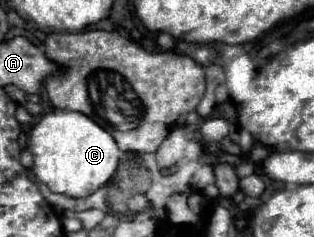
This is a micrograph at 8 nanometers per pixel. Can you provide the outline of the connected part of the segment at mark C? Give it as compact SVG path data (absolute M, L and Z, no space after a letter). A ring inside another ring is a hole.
M71 110L45 114L31 130L27 148L33 154L33 172L37 180L45 182L51 192L71 198L85 198L105 186L117 172L121 160L121 150L113 136L85 114Z

